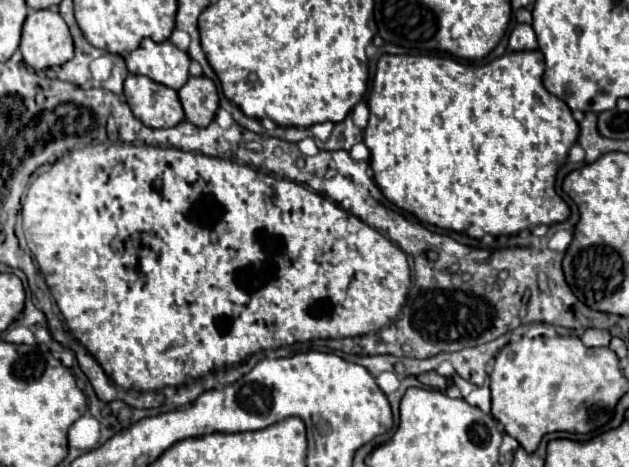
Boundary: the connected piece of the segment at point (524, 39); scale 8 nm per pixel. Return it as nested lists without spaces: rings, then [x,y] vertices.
[[[517,24],[509,36],[509,48],[511,50],[535,50],[537,40],[535,32],[529,24]]]

